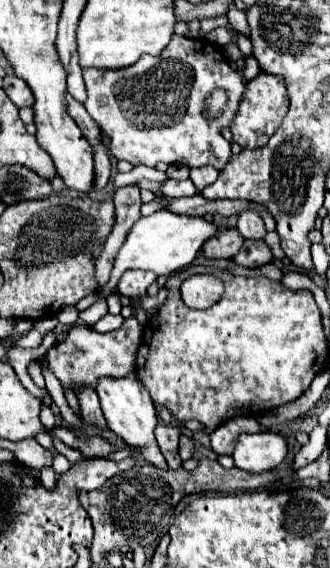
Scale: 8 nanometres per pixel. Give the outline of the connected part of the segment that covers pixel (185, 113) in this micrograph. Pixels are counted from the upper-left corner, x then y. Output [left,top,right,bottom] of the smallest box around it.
[84,35,244,171]

